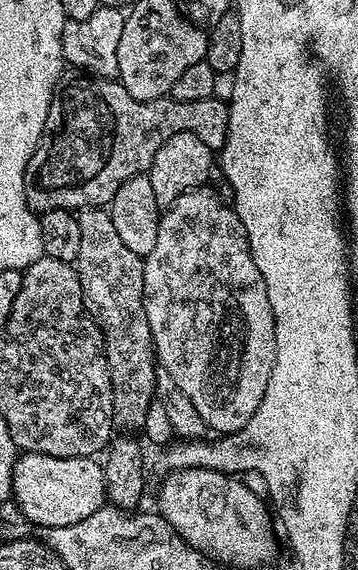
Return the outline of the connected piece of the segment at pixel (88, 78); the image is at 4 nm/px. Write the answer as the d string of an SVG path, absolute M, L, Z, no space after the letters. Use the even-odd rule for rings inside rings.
M74 75L71 81L63 80L54 91L48 111L46 131L38 140L32 162L32 205L35 210L69 209L81 211L87 207L109 206L111 199L128 179L145 174L156 151L177 133L194 133L212 151L220 151L228 139L230 107L217 96L184 103L175 97L165 96L151 101L137 101L117 79L93 75Z

